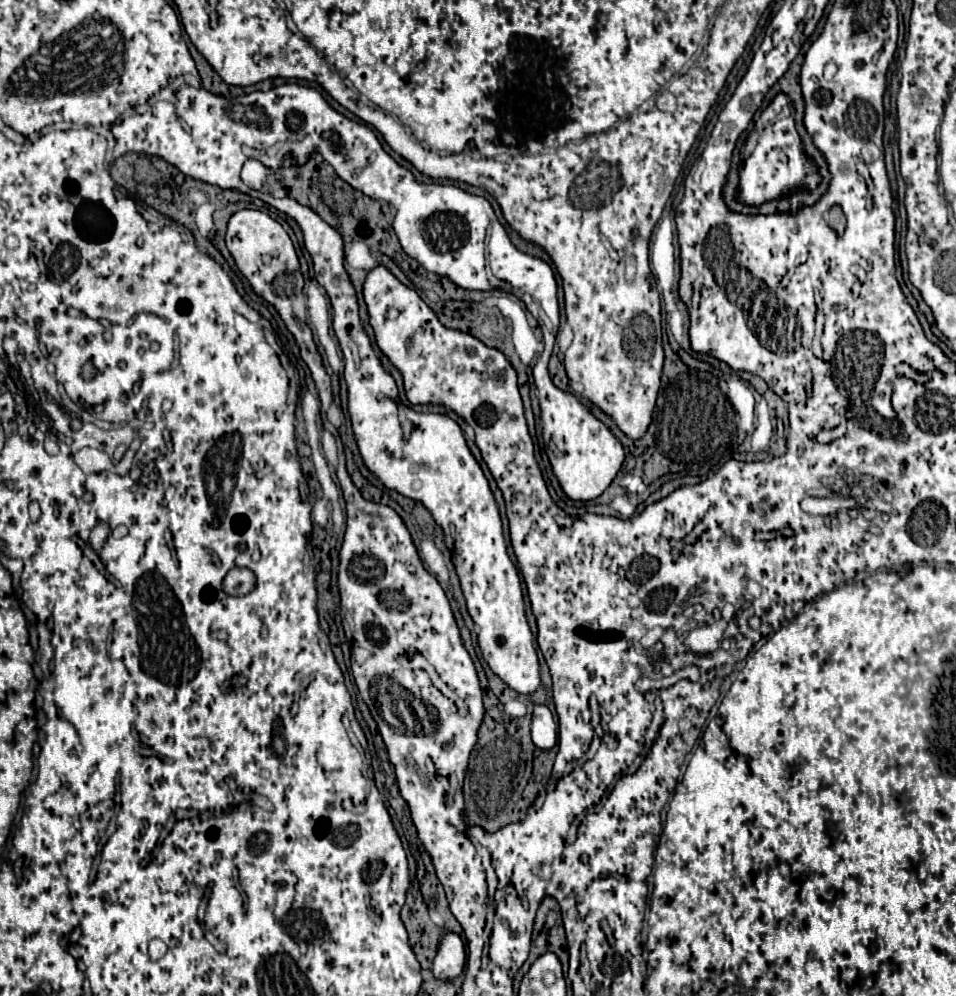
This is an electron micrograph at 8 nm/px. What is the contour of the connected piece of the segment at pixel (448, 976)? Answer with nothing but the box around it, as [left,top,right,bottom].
[432,932,466,980]

